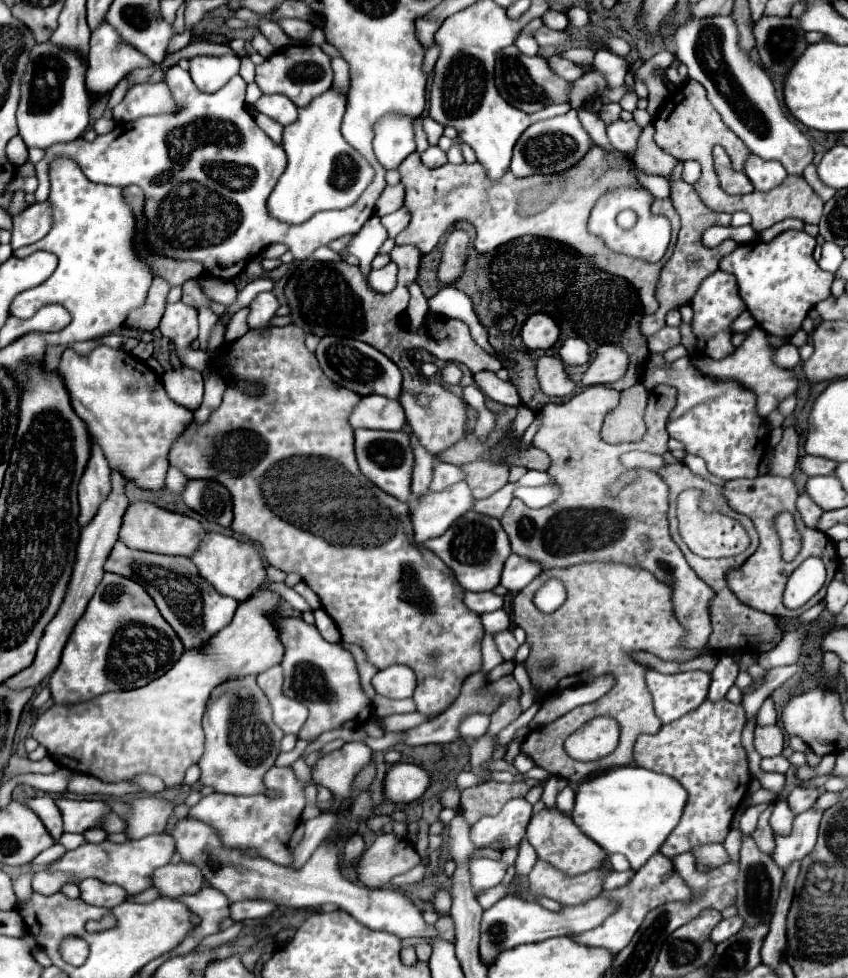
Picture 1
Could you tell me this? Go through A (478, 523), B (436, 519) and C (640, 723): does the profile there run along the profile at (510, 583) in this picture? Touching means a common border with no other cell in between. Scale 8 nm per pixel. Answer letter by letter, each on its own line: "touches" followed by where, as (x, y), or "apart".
A: touches (503, 567)
B: apart
C: touches (528, 584)

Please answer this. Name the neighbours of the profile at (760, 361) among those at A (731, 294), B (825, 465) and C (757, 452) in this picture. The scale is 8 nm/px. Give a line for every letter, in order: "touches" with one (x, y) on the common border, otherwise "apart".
A: touches (714, 358)
B: apart
C: touches (729, 380)

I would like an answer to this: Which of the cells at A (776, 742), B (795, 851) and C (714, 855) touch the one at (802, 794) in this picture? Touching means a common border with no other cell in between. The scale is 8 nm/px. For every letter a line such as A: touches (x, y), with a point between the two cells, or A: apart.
A: apart
B: touches (804, 811)
C: apart

